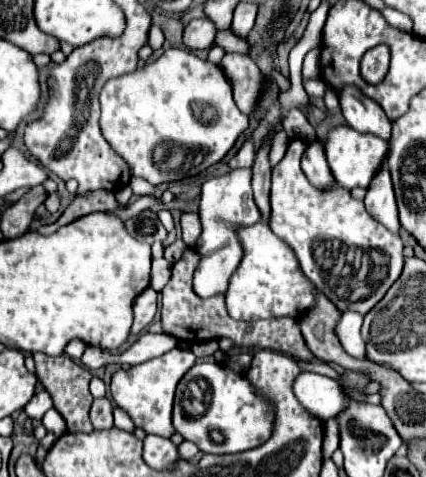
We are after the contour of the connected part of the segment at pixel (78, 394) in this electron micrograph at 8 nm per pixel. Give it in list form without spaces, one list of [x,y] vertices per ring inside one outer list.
[[[34,353],[32,357],[34,357],[34,363],[36,363],[36,375],[44,383],[44,387],[50,391],[56,411],[66,421],[66,429],[68,431],[82,431],[82,433],[92,431],[92,423],[88,419],[88,411],[90,411],[90,405],[92,405],[92,399],[94,399],[88,391],[88,383],[92,379],[90,371],[86,367],[74,363],[66,355],[50,357],[50,355],[44,355],[44,353]]]

